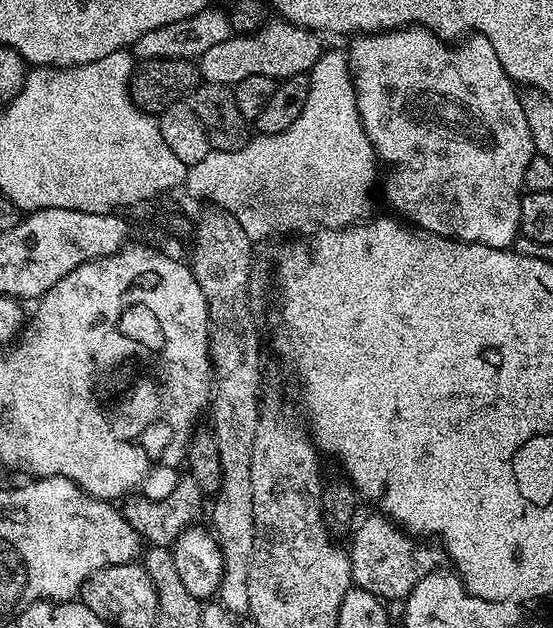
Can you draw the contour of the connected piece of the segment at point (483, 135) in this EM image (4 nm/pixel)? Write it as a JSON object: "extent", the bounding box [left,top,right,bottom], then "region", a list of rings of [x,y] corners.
{"extent":[350,25,537,248],"region":[[[422,25],[401,27],[397,31],[381,31],[374,35],[360,34],[352,38],[350,43],[351,77],[355,81],[357,109],[361,113],[363,128],[376,156],[382,162],[384,159],[392,167],[387,180],[384,183],[382,180],[381,183],[381,195],[383,191],[388,205],[396,211],[392,212],[402,217],[408,224],[434,235],[443,235],[446,239],[457,239],[460,243],[480,243],[490,247],[510,248],[514,244],[511,242],[514,241],[515,235],[517,239],[521,231],[521,196],[525,191],[523,186],[525,169],[537,152],[529,133],[529,121],[525,121],[525,109],[519,100],[520,92],[513,80],[505,73],[493,45],[489,45],[487,38],[478,33],[468,34],[458,45],[448,45]]]}

